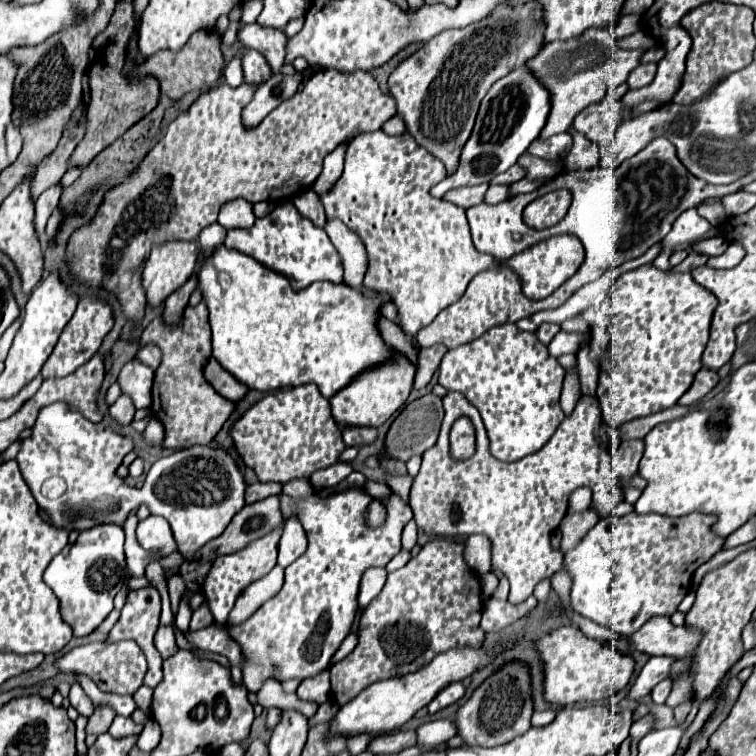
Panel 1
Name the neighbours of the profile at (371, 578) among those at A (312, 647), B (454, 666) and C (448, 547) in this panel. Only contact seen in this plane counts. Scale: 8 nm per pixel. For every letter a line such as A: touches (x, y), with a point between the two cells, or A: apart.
A: touches (363, 574)
B: apart
C: touches (380, 591)

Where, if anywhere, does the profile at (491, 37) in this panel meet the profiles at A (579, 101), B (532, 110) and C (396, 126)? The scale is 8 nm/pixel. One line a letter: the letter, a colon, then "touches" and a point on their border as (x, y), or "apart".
A: touches (534, 55)
B: touches (477, 114)
C: touches (402, 120)

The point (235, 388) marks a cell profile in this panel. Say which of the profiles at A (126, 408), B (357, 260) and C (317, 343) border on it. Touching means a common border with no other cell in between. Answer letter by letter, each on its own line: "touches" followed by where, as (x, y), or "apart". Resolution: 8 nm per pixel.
A: apart
B: apart
C: touches (229, 372)

